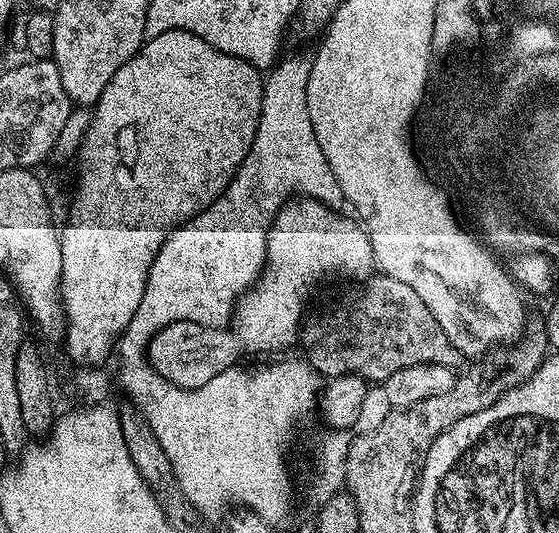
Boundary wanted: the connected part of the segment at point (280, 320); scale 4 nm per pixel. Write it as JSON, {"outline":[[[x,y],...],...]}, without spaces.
{"outline":[[[297,196],[286,201],[273,217],[273,224],[269,227],[269,239],[265,249],[265,269],[261,277],[238,297],[235,321],[232,325],[228,328],[218,328],[200,326],[194,322],[183,322],[180,323],[179,328],[176,325],[165,327],[151,339],[147,351],[149,365],[155,373],[179,388],[194,390],[215,380],[215,376],[234,369],[240,363],[237,361],[240,360],[241,354],[269,354],[272,350],[285,350],[293,345],[296,347],[303,329],[301,313],[305,310],[305,297],[309,294],[309,286],[315,285],[320,278],[325,278],[328,274],[338,274],[341,278],[365,280],[375,270],[371,240],[367,236],[365,227],[360,221],[352,217],[344,218],[343,215],[337,213],[341,212],[308,196]]]}

